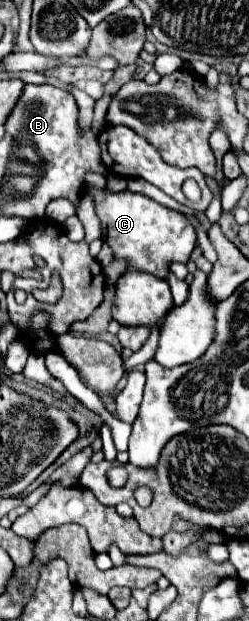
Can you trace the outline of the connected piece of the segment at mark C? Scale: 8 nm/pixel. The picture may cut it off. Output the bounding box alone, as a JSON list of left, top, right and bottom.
[95,190,197,278]

